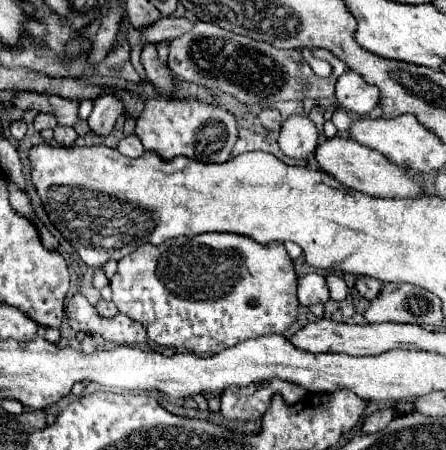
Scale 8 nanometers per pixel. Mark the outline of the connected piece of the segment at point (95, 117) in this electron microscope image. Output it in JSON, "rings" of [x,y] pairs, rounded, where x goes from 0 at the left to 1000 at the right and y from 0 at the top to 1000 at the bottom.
{"rings":[[[222,213],[213,222],[209,249],[200,258],[200,284],[204,293],[222,298],[222,302],[244,302],[258,284],[258,267],[276,253],[276,231],[267,231],[267,222],[258,222],[253,213]]]}

